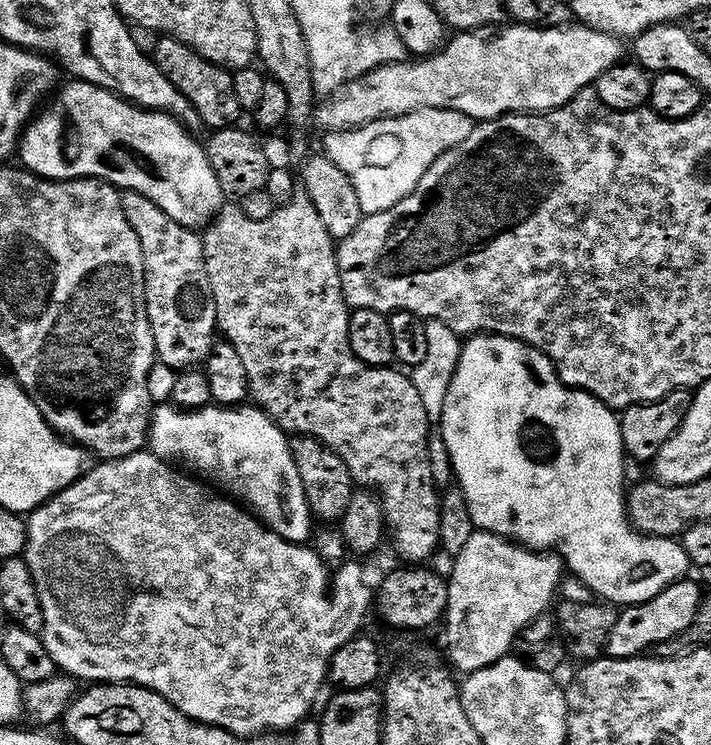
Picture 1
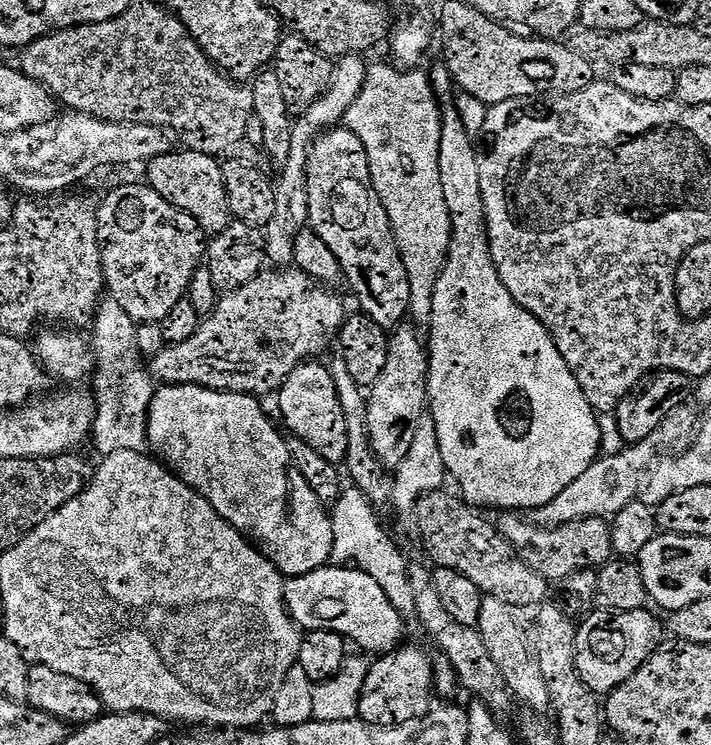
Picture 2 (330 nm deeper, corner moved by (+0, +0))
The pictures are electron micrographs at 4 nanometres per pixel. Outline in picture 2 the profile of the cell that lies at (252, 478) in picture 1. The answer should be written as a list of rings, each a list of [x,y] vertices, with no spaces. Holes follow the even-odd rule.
[[[174,384],[164,386],[157,391],[152,399],[148,411],[148,448],[166,465],[169,472],[174,472],[176,477],[184,484],[189,484],[196,493],[210,502],[214,510],[234,530],[238,530],[247,540],[251,540],[269,562],[276,567],[285,578],[310,574],[327,565],[332,559],[334,550],[334,530],[329,509],[318,498],[314,498],[314,490],[306,486],[306,478],[298,474],[298,466],[294,466],[292,455],[288,449],[288,440],[280,437],[281,429],[272,425],[270,417],[264,413],[264,408],[259,399],[254,396],[245,396],[242,392],[216,392],[213,388],[199,388],[193,384]]]

